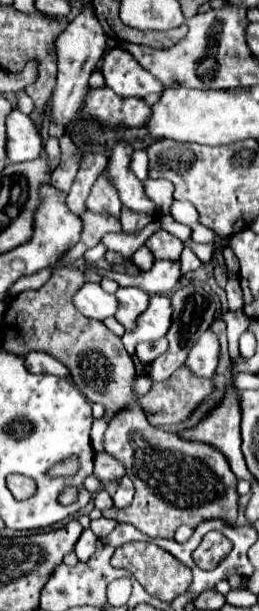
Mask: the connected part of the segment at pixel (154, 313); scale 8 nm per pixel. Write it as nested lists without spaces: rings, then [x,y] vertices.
[[[151,295],[149,307],[137,317],[135,329],[125,331],[123,345],[129,353],[137,347],[139,341],[155,341],[167,333],[171,325],[171,301],[167,295]]]

